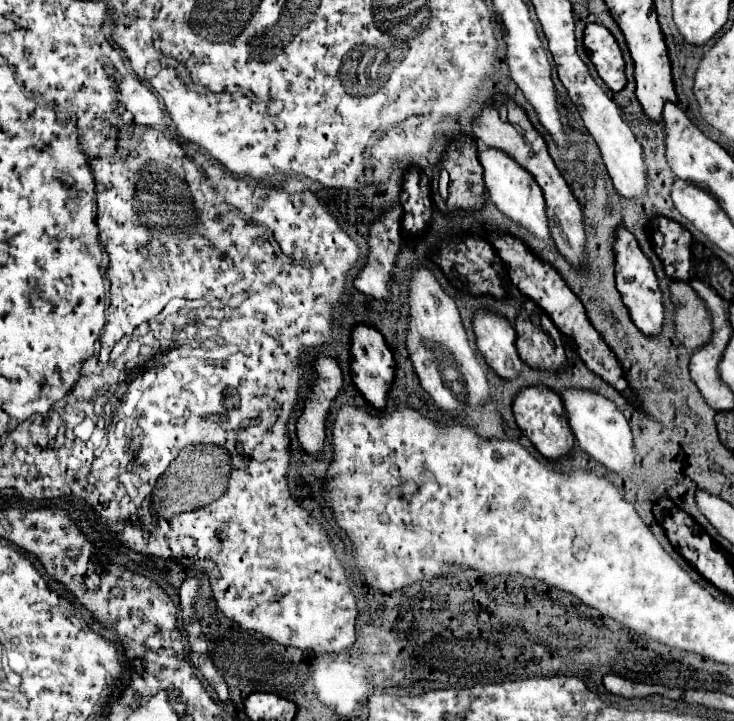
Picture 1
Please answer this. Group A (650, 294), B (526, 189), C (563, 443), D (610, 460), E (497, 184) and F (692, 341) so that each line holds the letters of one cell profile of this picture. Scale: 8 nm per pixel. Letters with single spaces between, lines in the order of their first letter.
A
B E
C
D
F

